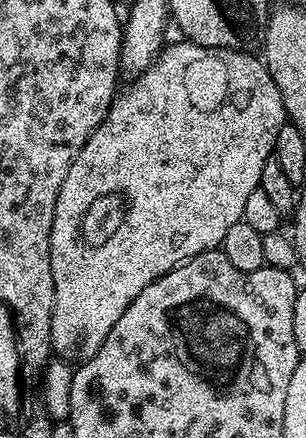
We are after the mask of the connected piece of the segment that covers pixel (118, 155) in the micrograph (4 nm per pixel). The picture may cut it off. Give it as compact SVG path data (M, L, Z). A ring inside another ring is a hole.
M181 39L180 44L169 43L167 47L157 56L145 72L139 73L132 84L132 88L117 91L112 99L110 110L103 122L96 127L94 134L82 146L82 150L74 158L66 178L62 182L62 190L58 190L58 198L54 206L54 222L50 234L50 266L57 282L64 280L76 280L76 356L77 361L89 360L94 354L98 354L98 346L106 342L106 334L114 330L114 322L122 318L126 306L150 286L158 277L166 275L171 268L184 264L190 258L194 258L203 252L211 252L219 249L226 238L226 230L234 226L234 222L244 219L246 210L246 197L254 194L254 190L260 187L262 178L262 166L267 160L273 159L276 150L276 139L278 130L286 122L284 107L282 106L282 94L278 94L278 86L274 86L274 78L270 78L268 67L264 65L263 59L252 52L235 52L229 48L207 48L198 46L191 40ZM106 190L124 190L130 194L132 206L130 216L126 218L126 224L116 232L112 240L104 244L100 250L88 250L78 242L78 220L80 212L88 208L92 200L98 200L96 194L102 194Z

